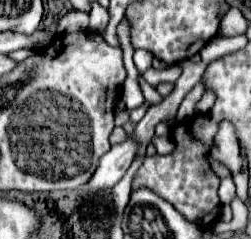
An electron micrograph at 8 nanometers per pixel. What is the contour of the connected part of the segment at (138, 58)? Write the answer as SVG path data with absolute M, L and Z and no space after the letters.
M135 50L135 54L133 54L133 62L135 62L139 74L143 74L145 70L151 68L151 60L153 60L153 56L145 50Z

